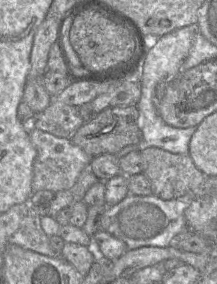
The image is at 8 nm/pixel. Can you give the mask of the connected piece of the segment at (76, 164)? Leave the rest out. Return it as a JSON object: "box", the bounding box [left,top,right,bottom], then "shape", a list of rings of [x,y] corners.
{"box":[29,127,91,192],"shape":[[[30,127],[29,137],[37,150],[37,155],[33,163],[33,192],[70,191],[82,172],[89,167],[91,157],[69,138],[57,137],[48,132]]]}

